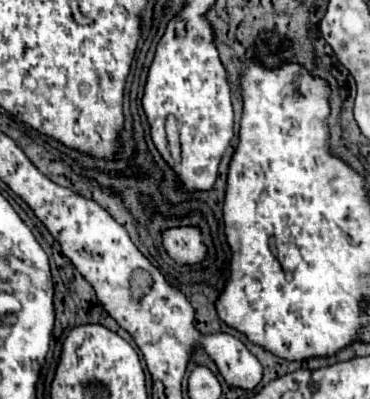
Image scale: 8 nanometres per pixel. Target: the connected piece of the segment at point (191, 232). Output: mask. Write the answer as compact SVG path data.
M172 228L164 232L166 252L180 264L192 264L206 258L206 246L202 244L196 228Z

